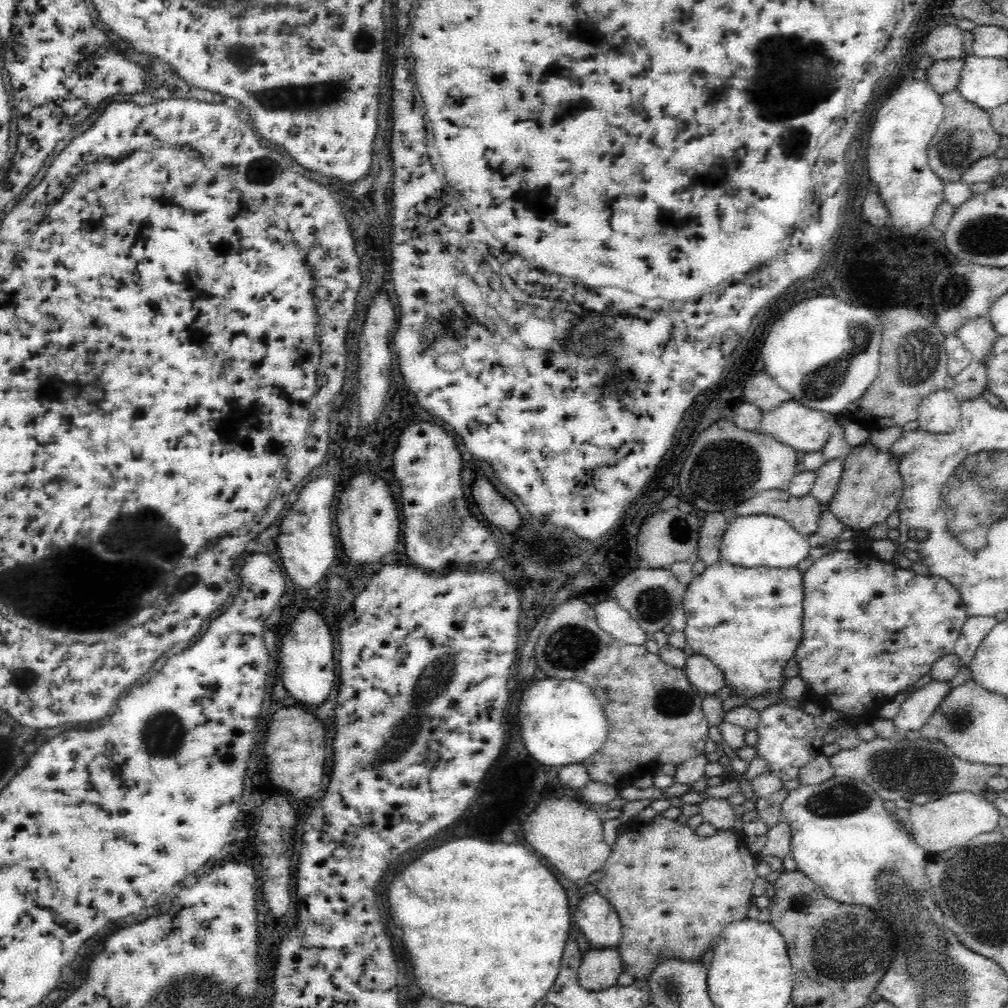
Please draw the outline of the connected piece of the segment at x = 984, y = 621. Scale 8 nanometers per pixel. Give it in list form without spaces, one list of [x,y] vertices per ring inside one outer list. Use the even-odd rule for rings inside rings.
[[[969,616],[965,620],[953,648],[953,653],[958,655],[962,666],[971,663],[980,642],[996,623],[998,620],[993,616]]]

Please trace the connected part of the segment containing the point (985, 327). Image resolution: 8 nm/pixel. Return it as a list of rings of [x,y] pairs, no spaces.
[[[989,315],[964,322],[956,329],[955,335],[970,351],[973,360],[978,362],[985,362],[994,341],[998,338]]]

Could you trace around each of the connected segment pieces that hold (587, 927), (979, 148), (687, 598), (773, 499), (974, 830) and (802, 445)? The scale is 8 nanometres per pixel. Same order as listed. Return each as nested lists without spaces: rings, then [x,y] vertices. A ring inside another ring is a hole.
[[[600,893],[586,894],[580,900],[574,918],[592,949],[616,948],[622,942],[620,916]]]
[[[958,89],[940,95],[945,106],[944,120],[928,144],[928,164],[944,182],[956,182],[979,158],[994,155],[1000,147],[1001,134],[991,125],[990,113],[964,99]]]
[[[720,559],[689,582],[681,601],[686,613],[683,631],[693,653],[707,656],[722,670],[725,686],[732,688],[732,694],[738,694],[744,700],[776,694],[787,680],[784,665],[794,657],[798,644],[802,642],[803,602],[803,575],[797,567],[742,568]]]
[[[784,489],[760,492],[750,501],[740,504],[740,515],[766,514],[780,517],[805,535],[818,530],[818,518],[822,514],[821,504],[811,495],[791,496]]]
[[[968,791],[954,792],[926,804],[912,805],[909,811],[910,834],[915,843],[928,854],[938,854],[948,848],[962,846],[975,836],[997,830],[998,817],[1001,815],[994,803],[984,799],[982,794]]]
[[[796,400],[783,402],[772,412],[764,412],[762,432],[806,454],[821,451],[829,438],[829,422],[823,411],[808,408]]]

